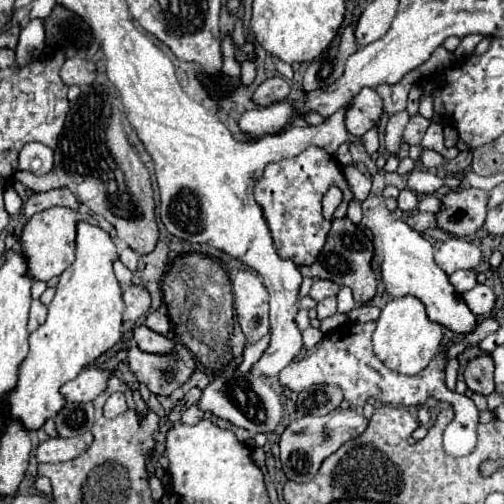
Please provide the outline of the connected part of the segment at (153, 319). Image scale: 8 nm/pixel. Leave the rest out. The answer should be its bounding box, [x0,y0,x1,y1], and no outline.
[146,306,170,334]

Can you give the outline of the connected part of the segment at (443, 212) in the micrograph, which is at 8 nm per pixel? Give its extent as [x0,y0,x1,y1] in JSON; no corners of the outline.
[436,188,488,236]

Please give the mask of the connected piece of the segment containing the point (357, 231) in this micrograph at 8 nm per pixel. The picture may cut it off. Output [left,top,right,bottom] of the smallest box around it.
[300,218,376,304]

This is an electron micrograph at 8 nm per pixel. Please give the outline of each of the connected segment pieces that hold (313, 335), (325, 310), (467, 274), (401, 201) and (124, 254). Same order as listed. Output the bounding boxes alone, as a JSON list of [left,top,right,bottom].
[[302,328,322,348],[316,296,336,320],[448,270,476,294],[398,190,418,212],[120,248,138,272]]

